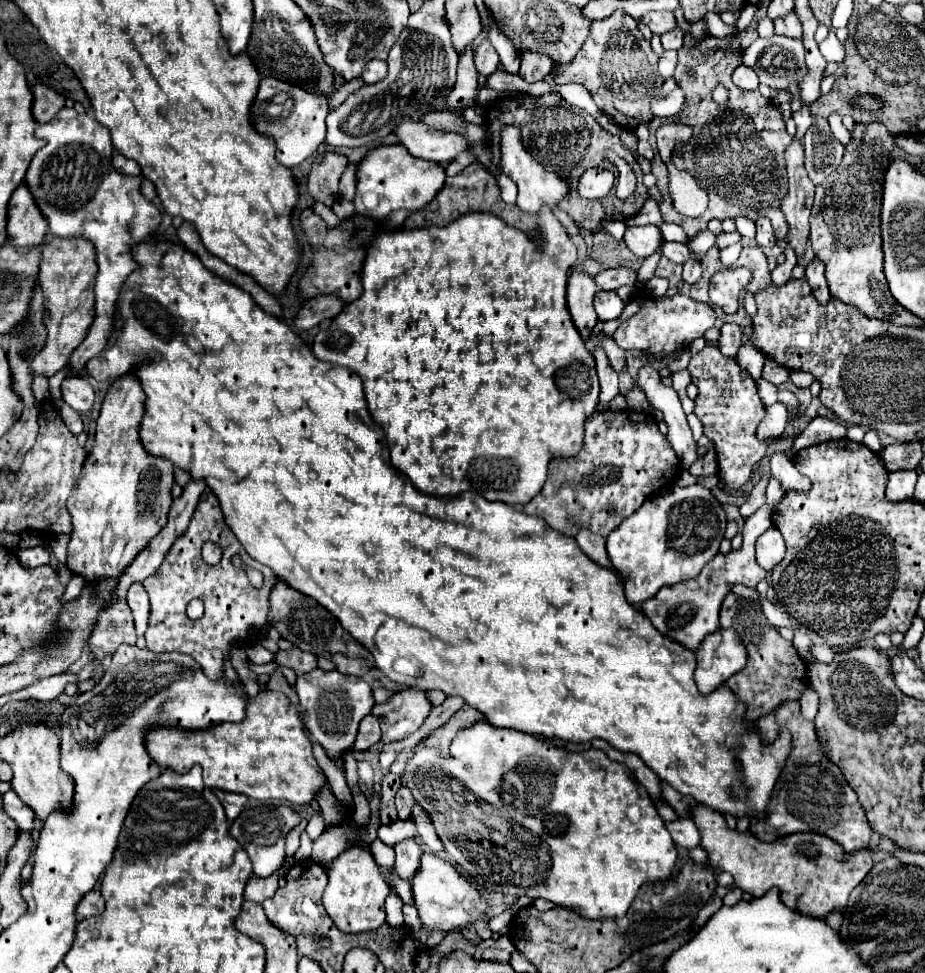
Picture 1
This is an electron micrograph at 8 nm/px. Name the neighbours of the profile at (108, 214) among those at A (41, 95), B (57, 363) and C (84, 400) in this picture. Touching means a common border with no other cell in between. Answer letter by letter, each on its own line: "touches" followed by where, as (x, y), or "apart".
A: touches (52, 117)
B: touches (93, 286)
C: touches (74, 377)

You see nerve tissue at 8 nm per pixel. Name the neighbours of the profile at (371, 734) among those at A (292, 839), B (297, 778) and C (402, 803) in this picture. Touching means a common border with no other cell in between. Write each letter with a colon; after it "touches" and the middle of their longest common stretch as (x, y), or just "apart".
A: apart
B: apart
C: apart

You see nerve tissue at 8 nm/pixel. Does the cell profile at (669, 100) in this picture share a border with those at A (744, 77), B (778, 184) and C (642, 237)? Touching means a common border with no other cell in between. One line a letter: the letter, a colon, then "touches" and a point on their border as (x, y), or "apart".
A: apart
B: touches (684, 95)
C: apart

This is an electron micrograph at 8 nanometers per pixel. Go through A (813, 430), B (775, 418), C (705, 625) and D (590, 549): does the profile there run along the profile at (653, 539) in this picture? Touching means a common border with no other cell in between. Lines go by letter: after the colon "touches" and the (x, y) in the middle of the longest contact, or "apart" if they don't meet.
A: apart
B: apart
C: touches (680, 582)
D: touches (607, 553)

